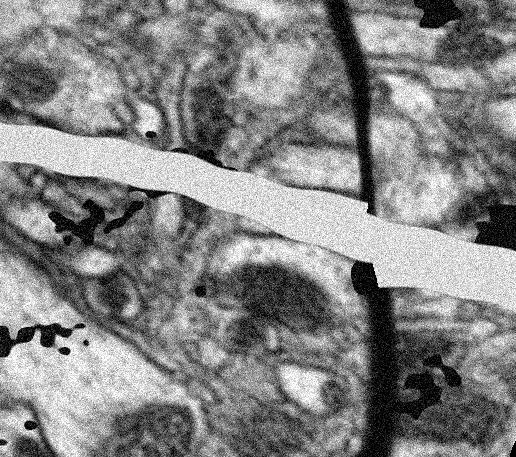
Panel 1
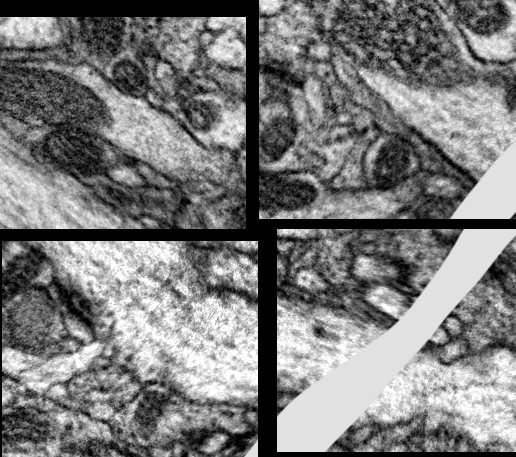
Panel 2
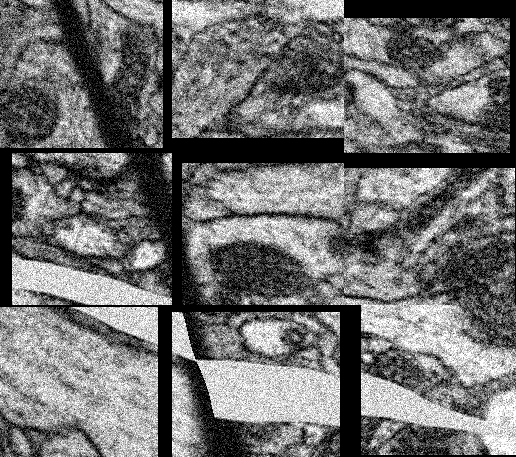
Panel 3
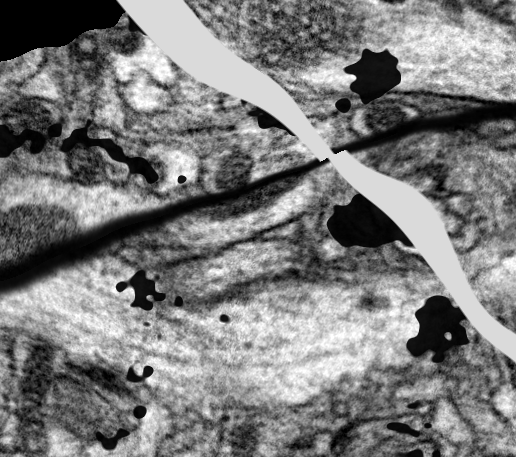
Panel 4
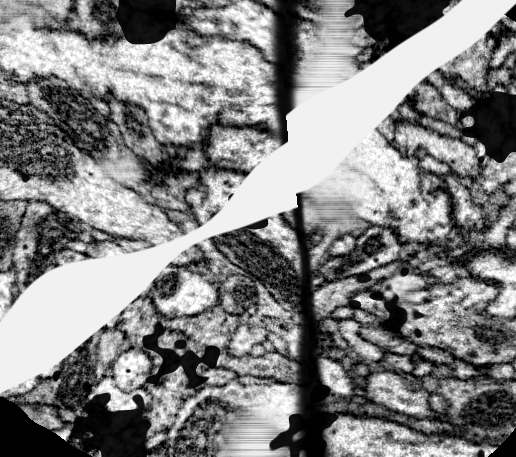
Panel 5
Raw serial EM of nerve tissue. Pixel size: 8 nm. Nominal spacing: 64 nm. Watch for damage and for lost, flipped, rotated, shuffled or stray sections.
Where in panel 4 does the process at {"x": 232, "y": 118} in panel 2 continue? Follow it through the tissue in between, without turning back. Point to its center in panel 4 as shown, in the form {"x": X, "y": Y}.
{"x": 161, "y": 167}

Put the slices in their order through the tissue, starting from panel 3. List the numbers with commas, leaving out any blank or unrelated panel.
3, 1, 5, 4, 2

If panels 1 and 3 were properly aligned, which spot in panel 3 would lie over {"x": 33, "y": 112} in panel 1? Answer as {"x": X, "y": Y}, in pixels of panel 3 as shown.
{"x": 60, "y": 159}

